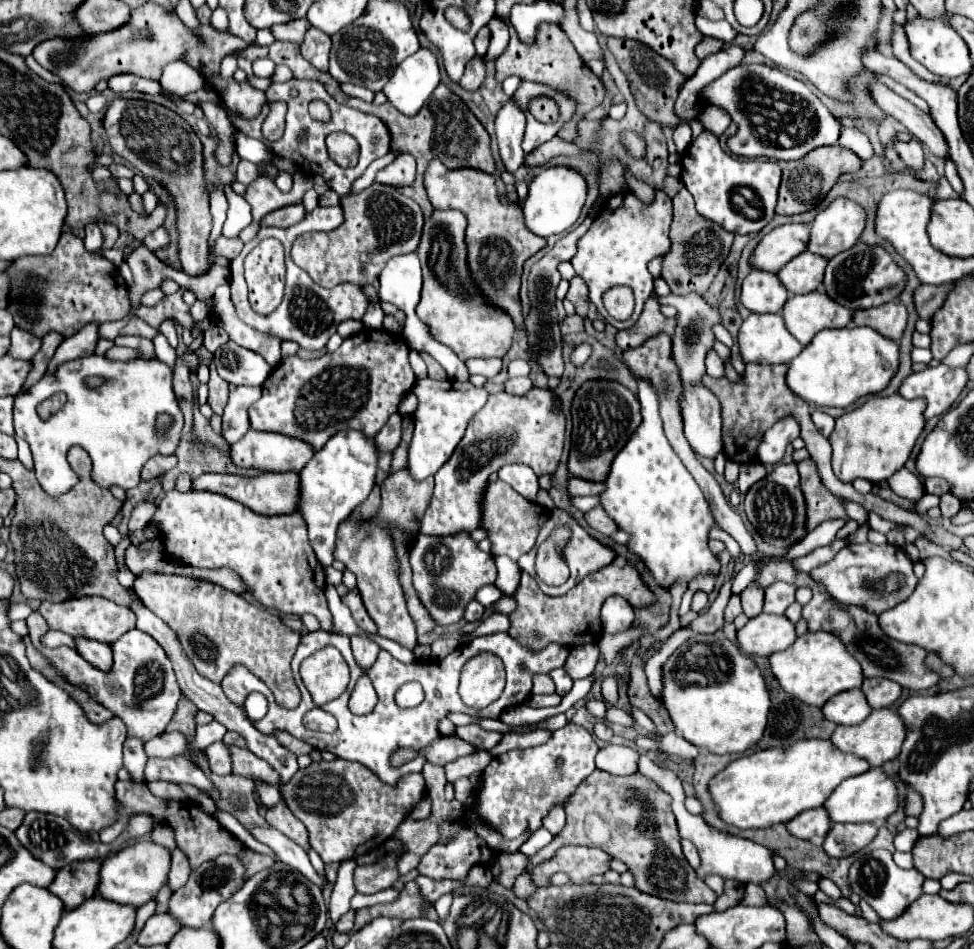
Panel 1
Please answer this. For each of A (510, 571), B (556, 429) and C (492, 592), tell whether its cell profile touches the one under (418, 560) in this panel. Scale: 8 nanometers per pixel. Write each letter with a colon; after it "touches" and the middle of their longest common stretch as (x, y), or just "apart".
A: touches (496, 569)
B: touches (444, 535)
C: touches (482, 587)

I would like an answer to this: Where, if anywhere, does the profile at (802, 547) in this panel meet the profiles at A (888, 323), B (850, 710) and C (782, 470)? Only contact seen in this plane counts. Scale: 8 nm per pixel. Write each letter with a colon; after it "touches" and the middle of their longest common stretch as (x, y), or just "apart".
A: apart
B: apart
C: touches (797, 542)

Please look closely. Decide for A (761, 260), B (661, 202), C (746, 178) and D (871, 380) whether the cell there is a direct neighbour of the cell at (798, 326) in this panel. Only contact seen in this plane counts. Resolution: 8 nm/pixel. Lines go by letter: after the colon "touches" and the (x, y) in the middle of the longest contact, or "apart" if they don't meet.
A: apart
B: apart
C: apart
D: touches (824, 329)

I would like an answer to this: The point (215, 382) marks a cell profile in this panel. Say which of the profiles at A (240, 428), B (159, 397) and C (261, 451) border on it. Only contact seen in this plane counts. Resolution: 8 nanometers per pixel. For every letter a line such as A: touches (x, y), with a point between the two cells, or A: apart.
A: touches (226, 403)
B: apart
C: apart

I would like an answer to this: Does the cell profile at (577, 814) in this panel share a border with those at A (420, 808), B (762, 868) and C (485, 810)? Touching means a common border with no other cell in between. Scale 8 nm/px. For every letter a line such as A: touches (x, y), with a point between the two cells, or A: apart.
A: apart
B: touches (670, 800)
C: touches (578, 785)

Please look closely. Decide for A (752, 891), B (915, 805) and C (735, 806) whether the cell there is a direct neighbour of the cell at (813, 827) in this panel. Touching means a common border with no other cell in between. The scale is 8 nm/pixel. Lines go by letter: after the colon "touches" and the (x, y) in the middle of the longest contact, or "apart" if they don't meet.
A: apart
B: apart
C: touches (803, 812)

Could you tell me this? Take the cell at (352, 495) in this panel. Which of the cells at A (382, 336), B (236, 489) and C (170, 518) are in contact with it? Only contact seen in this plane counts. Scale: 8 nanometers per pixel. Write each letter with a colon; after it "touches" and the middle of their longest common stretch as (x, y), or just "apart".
A: touches (346, 429)
B: touches (300, 491)
C: touches (309, 540)

